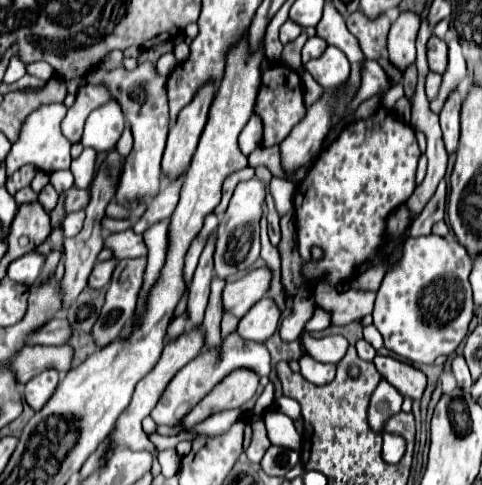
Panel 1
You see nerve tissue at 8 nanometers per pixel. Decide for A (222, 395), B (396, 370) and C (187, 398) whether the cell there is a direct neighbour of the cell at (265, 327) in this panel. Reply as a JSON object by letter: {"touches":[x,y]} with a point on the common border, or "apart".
{"A":"apart","B":"apart","C":{"touches":[249,339]}}

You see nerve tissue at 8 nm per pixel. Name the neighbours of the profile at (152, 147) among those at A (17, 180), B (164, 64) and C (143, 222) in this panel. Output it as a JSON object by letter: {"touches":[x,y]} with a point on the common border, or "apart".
{"A":"apart","B":{"touches":[157,71]},"C":{"touches":[156,193]}}

